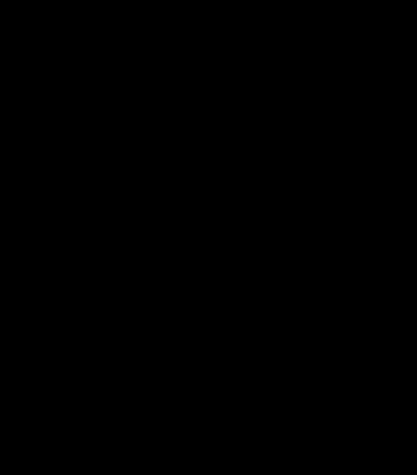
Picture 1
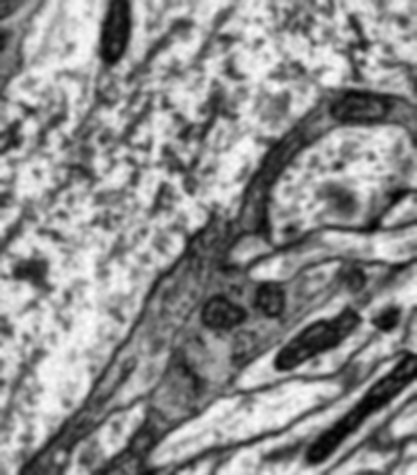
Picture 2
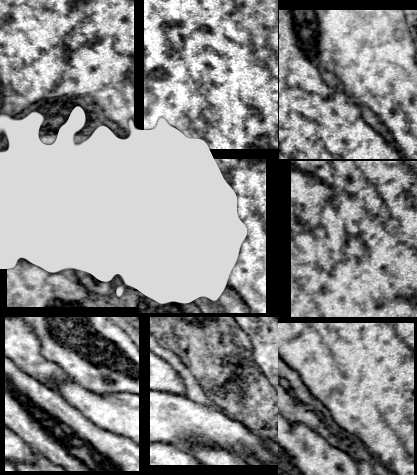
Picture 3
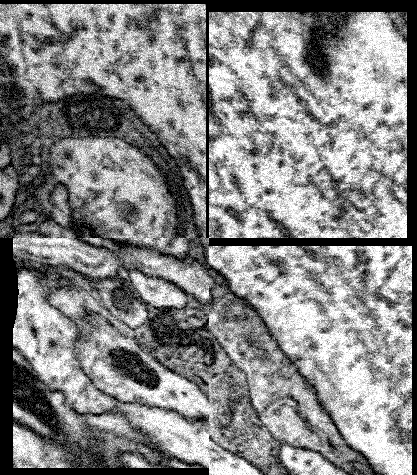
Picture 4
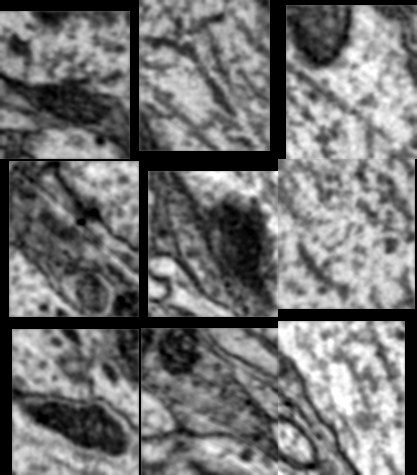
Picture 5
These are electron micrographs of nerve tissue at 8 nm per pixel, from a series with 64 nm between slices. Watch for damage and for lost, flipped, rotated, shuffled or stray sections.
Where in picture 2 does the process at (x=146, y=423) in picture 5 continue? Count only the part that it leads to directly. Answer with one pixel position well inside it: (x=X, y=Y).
(x=317, y=348)

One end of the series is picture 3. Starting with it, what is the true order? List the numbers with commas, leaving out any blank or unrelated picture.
3, 2, 4, 5

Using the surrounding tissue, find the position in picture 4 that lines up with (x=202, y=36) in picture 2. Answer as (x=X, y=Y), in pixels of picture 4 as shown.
(x=230, y=58)

